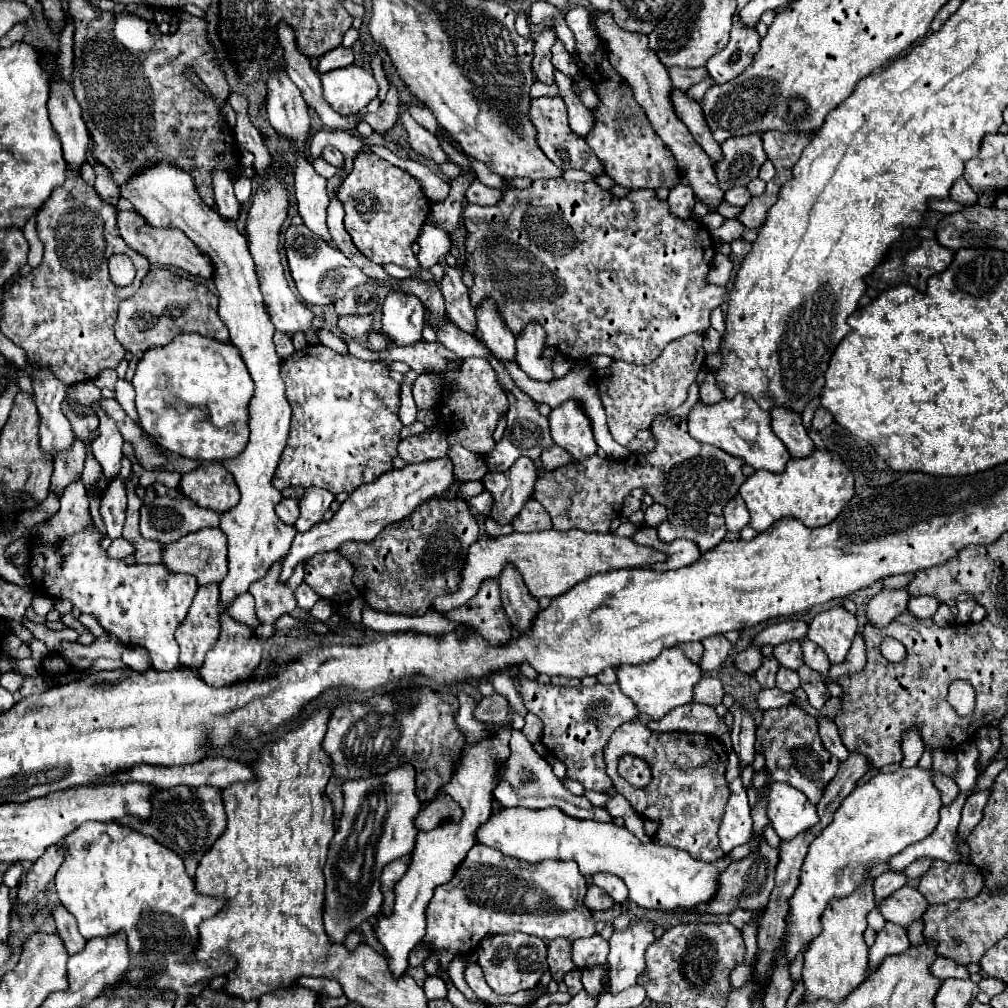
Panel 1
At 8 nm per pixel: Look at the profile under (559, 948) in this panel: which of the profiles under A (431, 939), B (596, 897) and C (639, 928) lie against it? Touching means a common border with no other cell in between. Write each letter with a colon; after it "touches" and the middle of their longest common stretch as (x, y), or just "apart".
A: touches (561, 937)
B: apart
C: apart

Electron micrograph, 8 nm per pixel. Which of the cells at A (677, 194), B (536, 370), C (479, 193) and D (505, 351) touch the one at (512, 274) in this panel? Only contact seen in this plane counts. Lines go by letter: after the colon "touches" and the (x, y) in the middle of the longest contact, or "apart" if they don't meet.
A: touches (674, 214)
B: touches (541, 327)
C: touches (486, 205)
D: touches (500, 313)

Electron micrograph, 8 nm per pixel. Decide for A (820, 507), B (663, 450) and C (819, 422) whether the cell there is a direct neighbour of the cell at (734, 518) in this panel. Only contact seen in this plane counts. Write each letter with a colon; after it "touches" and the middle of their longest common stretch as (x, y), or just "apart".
A: touches (746, 507)
B: touches (727, 502)
C: apart

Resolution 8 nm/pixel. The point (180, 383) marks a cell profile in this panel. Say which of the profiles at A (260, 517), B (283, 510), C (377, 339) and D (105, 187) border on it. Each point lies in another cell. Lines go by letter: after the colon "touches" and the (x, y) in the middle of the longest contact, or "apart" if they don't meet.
A: touches (249, 401)
B: apart
C: apart
D: apart

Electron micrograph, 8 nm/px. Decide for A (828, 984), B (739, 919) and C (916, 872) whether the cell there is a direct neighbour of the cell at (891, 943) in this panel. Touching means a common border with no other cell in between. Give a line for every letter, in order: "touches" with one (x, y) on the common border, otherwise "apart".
A: touches (868, 959)
B: apart
C: apart

